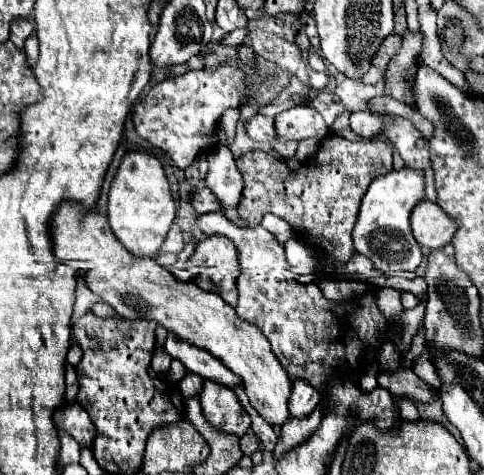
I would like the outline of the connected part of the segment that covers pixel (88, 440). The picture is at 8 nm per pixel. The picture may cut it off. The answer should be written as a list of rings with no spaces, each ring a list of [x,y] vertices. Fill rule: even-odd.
[[[65,404],[65,408],[53,414],[53,420],[59,430],[71,434],[83,448],[89,448],[93,444],[97,428],[93,428],[89,414],[79,404]]]

